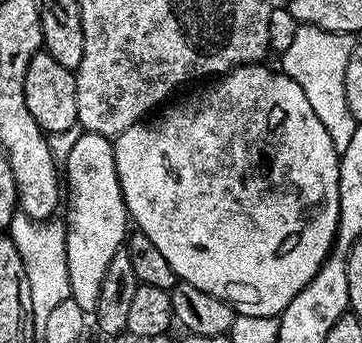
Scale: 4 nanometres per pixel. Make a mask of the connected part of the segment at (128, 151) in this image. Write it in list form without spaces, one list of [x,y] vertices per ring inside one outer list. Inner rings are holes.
[[[264,65],[234,68],[229,74],[221,74],[209,81],[205,85],[208,87],[197,98],[180,102],[177,106],[165,105],[155,116],[135,122],[126,128],[126,132],[116,135],[113,156],[121,191],[135,229],[154,240],[154,245],[160,249],[162,256],[166,256],[170,268],[174,268],[177,279],[194,284],[194,288],[202,288],[202,292],[210,292],[210,296],[218,296],[218,300],[230,302],[237,314],[274,318],[283,312],[290,300],[294,300],[294,296],[298,296],[298,292],[302,292],[302,288],[306,288],[306,284],[310,284],[310,280],[314,280],[318,268],[322,268],[332,250],[340,211],[340,154],[334,148],[326,128],[322,128],[322,120],[318,120],[314,108],[310,108],[306,92],[302,92],[300,85],[290,76]]]

